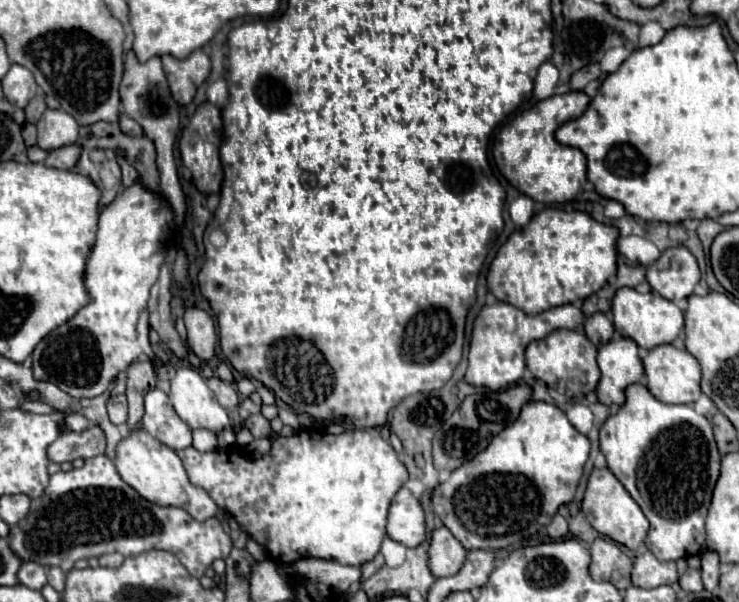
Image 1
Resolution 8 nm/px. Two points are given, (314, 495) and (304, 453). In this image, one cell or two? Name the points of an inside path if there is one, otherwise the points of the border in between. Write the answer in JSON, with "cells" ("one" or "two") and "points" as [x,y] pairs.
{"cells":"one","points":[[318,474]]}

